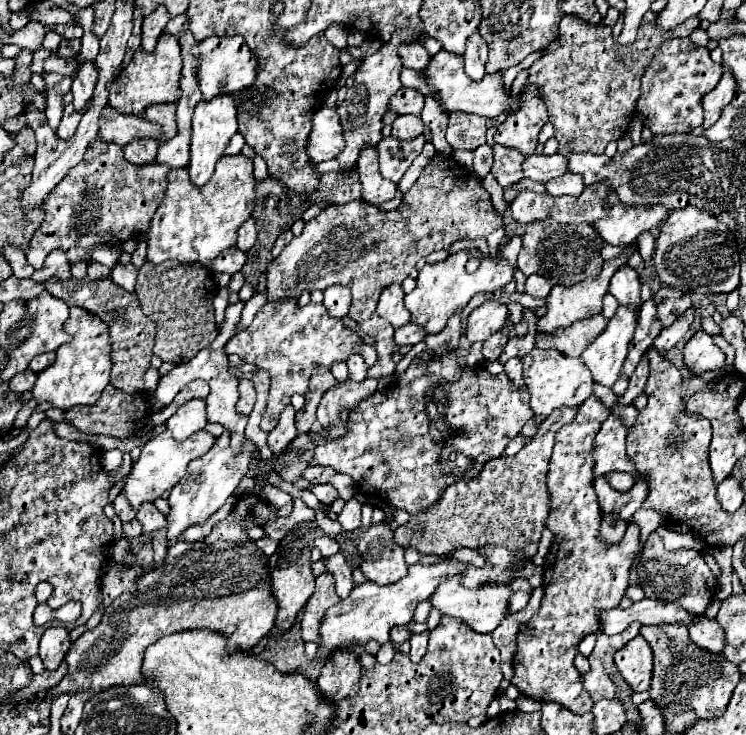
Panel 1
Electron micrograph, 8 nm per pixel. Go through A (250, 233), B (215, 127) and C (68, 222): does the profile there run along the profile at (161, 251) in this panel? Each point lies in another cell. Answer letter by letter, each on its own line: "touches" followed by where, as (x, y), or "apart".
A: touches (239, 228)
B: touches (206, 181)
C: touches (160, 203)

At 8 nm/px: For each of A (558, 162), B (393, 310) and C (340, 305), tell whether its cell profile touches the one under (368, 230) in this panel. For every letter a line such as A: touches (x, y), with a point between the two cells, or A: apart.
A: apart
B: touches (376, 306)
C: touches (350, 293)

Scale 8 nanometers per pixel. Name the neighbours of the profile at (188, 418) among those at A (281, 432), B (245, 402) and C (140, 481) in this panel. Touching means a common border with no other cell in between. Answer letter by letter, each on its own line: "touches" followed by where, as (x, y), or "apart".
A: apart
B: apart
C: touches (182, 439)

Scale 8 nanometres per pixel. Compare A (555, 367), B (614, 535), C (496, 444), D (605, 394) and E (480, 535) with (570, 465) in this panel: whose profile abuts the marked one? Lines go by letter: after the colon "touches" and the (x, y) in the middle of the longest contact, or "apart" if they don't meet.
A: touches (585, 400)
B: touches (604, 541)
C: apart
D: touches (602, 401)
E: touches (549, 462)

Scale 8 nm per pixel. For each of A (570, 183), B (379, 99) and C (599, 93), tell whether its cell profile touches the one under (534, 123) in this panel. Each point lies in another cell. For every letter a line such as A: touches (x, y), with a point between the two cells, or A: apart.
A: apart
B: apart
C: touches (541, 97)

